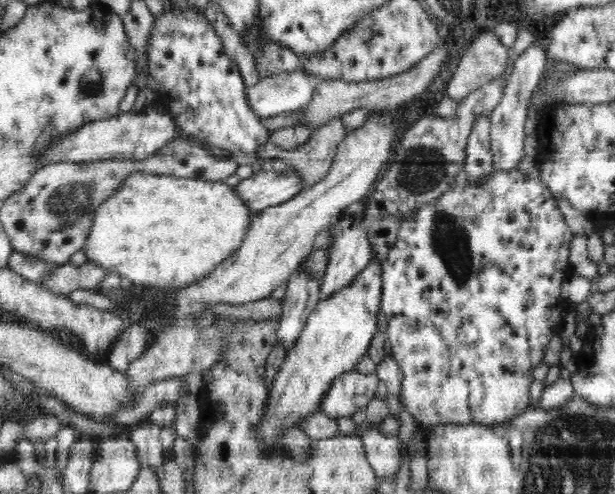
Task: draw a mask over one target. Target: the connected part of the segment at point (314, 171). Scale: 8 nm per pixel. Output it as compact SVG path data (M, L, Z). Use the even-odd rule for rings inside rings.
M336 116L329 122L319 125L310 134L310 137L303 143L303 145L299 145L291 150L284 150L276 146L276 144L270 142L270 139L268 139L263 146L257 147L255 153L258 158L267 157L270 160L276 158L284 159L288 164L292 165L294 168L296 168L296 170L298 170L298 174L302 176L303 180L302 191L306 191L306 189L310 189L310 186L314 185L314 183L322 181L322 177L326 175L326 172L332 165L337 145L345 138L346 134L346 127L344 127L342 118L340 116Z

